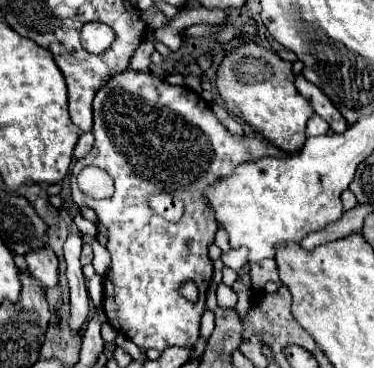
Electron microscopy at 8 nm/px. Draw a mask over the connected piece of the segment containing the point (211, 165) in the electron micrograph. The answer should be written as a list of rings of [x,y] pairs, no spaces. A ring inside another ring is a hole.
[[[122,71],[120,75],[114,75],[96,93],[92,129],[96,133],[94,147],[84,159],[78,159],[76,165],[72,167],[70,185],[72,185],[72,199],[76,201],[76,205],[94,209],[100,223],[108,229],[106,247],[112,255],[110,273],[106,273],[104,277],[104,313],[108,317],[108,323],[116,331],[132,339],[140,349],[164,351],[166,347],[172,347],[172,345],[194,347],[198,341],[200,317],[206,308],[208,283],[212,281],[212,261],[208,257],[208,247],[210,243],[214,243],[214,235],[218,229],[212,209],[204,203],[202,191],[204,187],[216,183],[216,179],[222,179],[224,175],[232,173],[244,161],[270,157],[270,155],[286,157],[288,153],[280,151],[274,145],[270,153],[270,141],[264,139],[260,133],[232,135],[216,119],[216,115],[210,111],[208,103],[200,95],[196,95],[194,91],[186,87],[168,85],[150,73],[138,73],[138,71]],[[86,165],[98,165],[114,179],[116,191],[112,197],[92,199],[78,189],[76,175]],[[162,191],[178,195],[178,199],[184,203],[186,211],[180,223],[164,223],[164,219],[158,219],[156,215],[152,215],[146,197],[150,193],[162,193]],[[186,279],[192,279],[200,289],[200,299],[196,303],[186,301],[178,293],[180,283]]]

